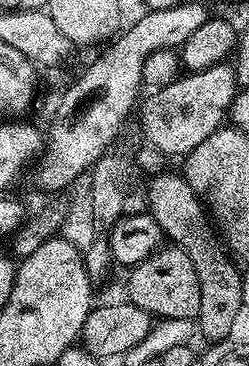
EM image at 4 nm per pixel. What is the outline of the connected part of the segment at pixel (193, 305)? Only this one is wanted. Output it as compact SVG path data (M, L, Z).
M165 244L153 251L150 258L143 259L138 266L128 271L129 279L125 282L125 290L128 301L137 305L143 312L152 315L154 319L164 320L166 318L192 318L198 317L200 308L200 288L195 267L191 264L191 258L183 248L174 244Z

